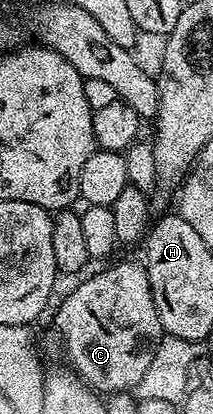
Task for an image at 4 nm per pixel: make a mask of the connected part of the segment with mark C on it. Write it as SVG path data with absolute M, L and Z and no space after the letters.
M141 262L118 263L115 267L98 271L91 279L84 280L59 305L58 312L54 315L54 327L62 338L63 349L66 350L65 362L87 387L92 387L99 393L126 393L137 388L164 336L160 317L156 313L156 301L152 297L152 285Z

